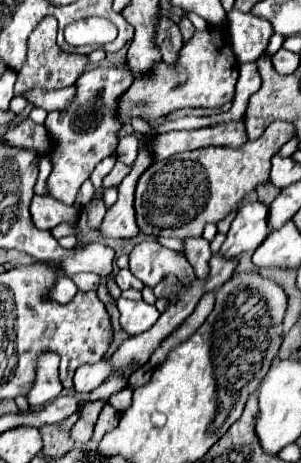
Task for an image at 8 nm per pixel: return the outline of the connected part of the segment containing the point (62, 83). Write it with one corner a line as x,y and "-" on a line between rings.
44,17
32,31
30,39
28,39
28,57
24,67
18,71
18,81
16,81
16,95
28,91
28,89
62,89
62,87
70,87
76,83
76,79
84,73
86,65
88,65
88,57
86,55
78,55
78,53
66,53
60,51
60,47
56,45
56,31
58,31
58,23
52,17

